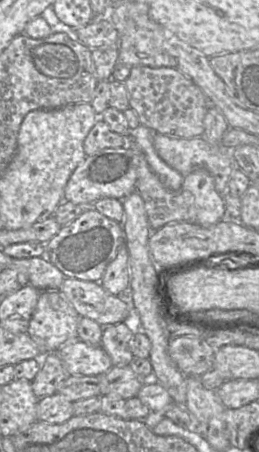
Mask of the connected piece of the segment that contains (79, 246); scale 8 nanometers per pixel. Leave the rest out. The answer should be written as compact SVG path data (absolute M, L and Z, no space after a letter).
M90 208L68 225L61 227L45 244L46 251L41 258L46 258L58 268L65 278L100 283L107 265L115 258L122 244L124 238L120 224Z

